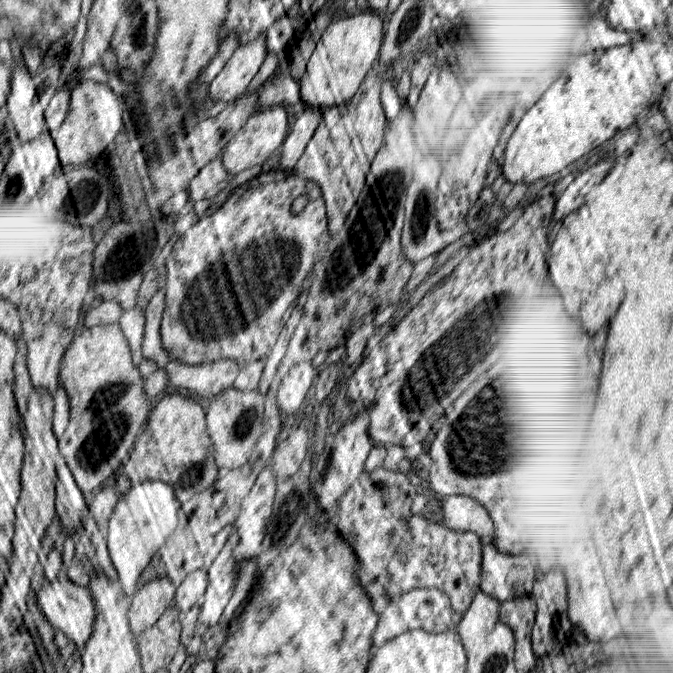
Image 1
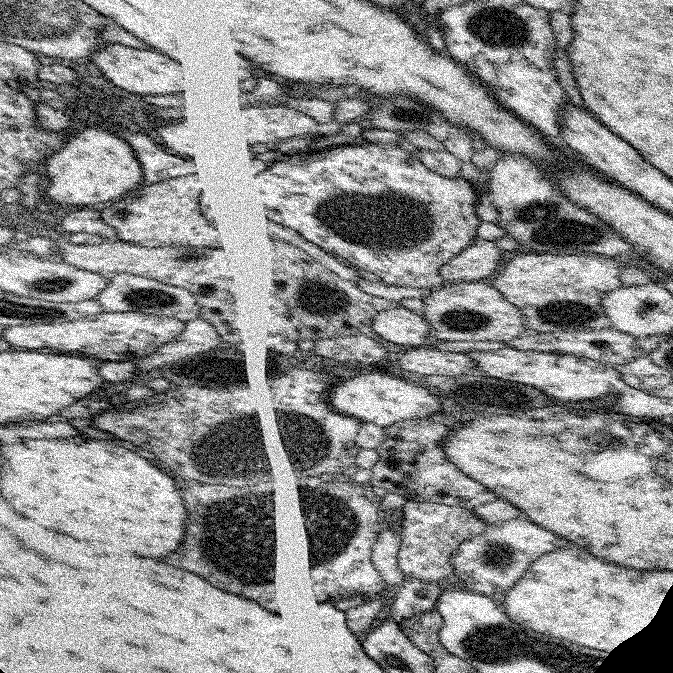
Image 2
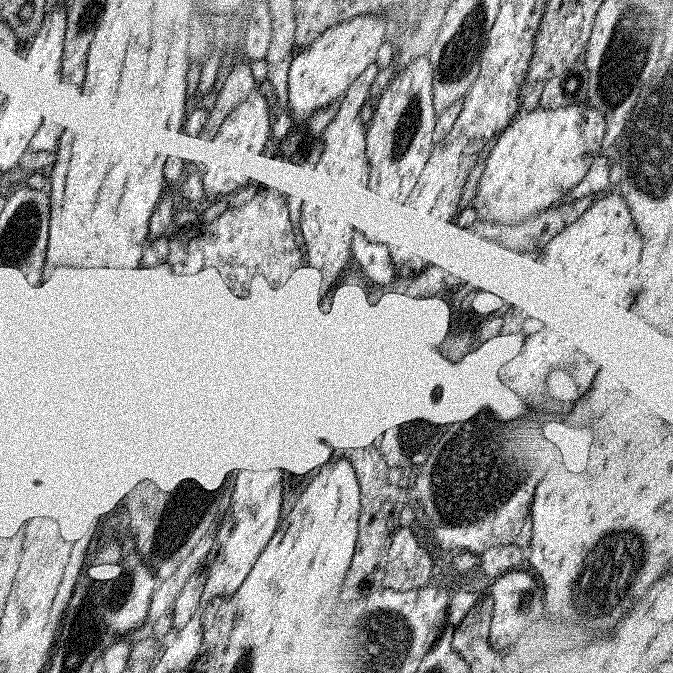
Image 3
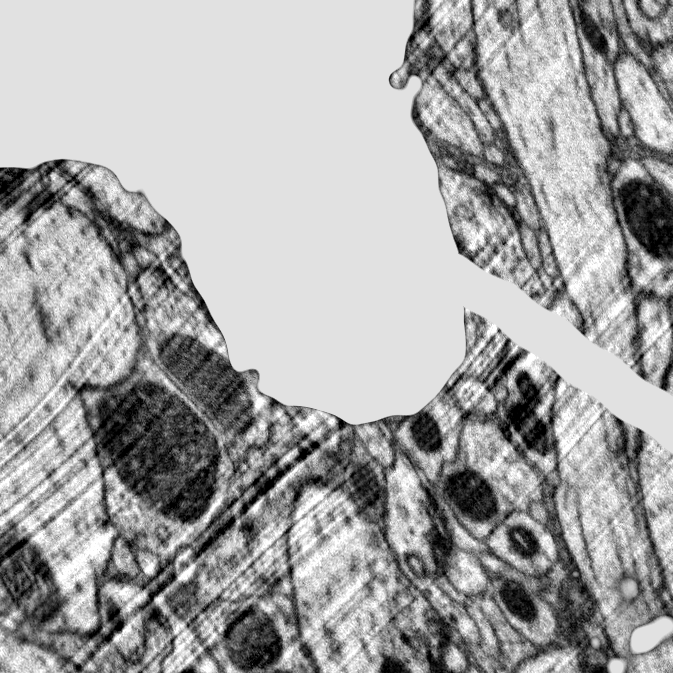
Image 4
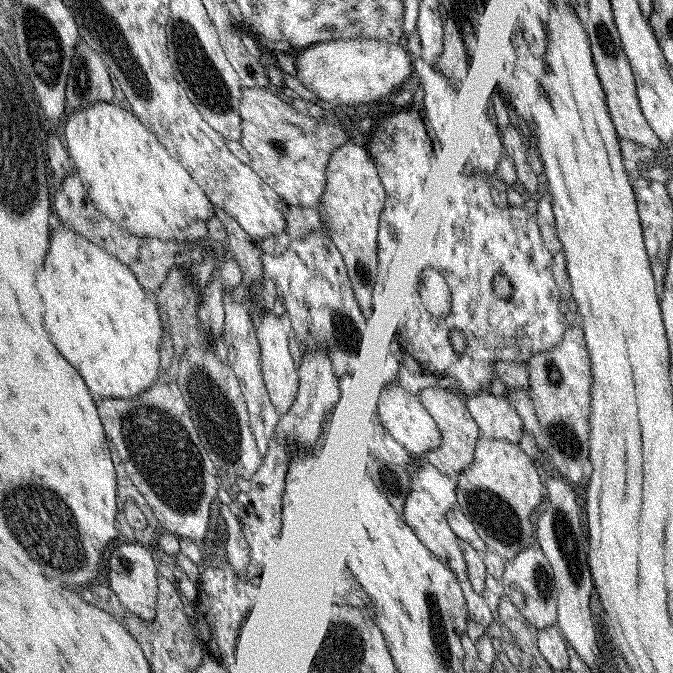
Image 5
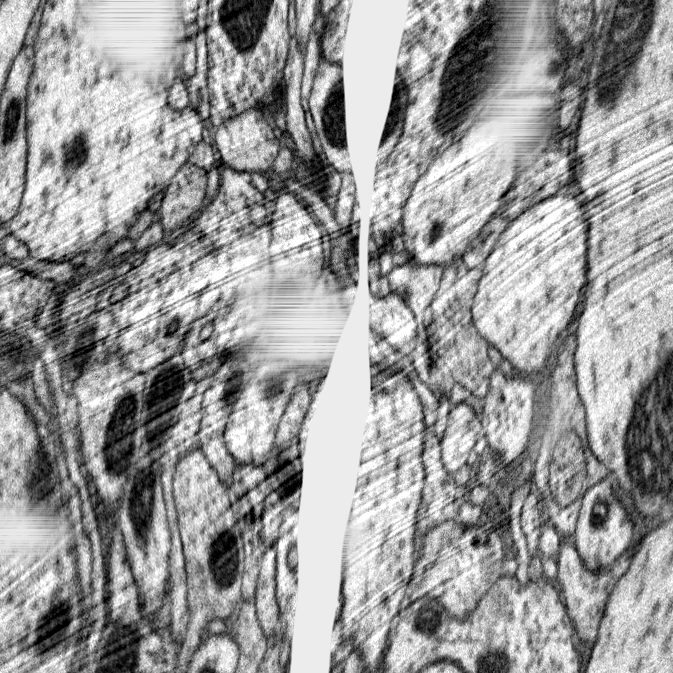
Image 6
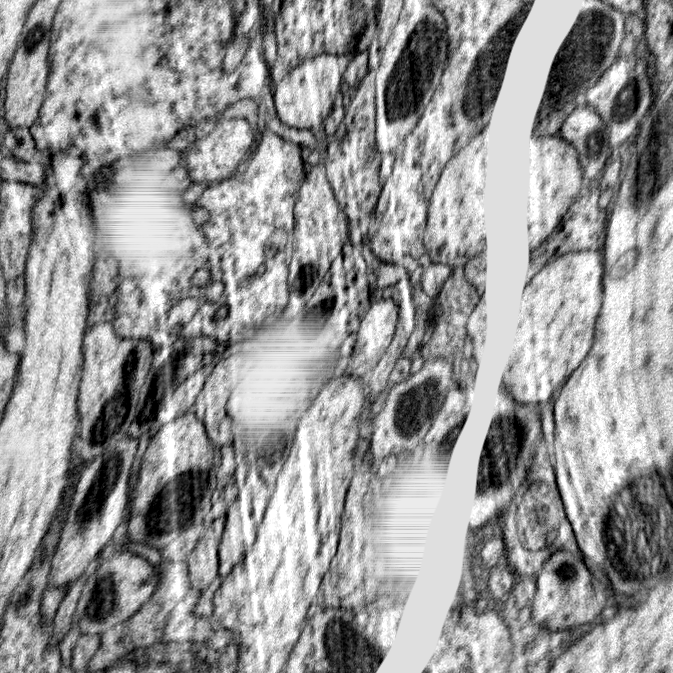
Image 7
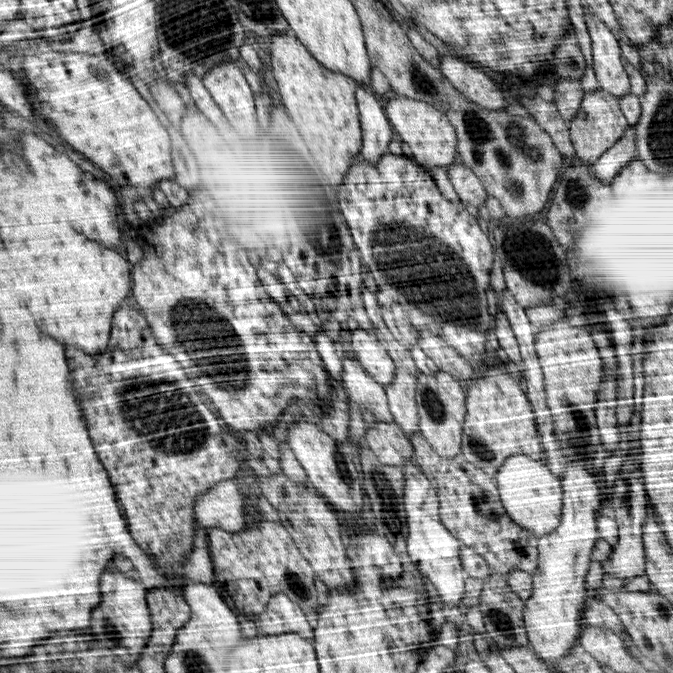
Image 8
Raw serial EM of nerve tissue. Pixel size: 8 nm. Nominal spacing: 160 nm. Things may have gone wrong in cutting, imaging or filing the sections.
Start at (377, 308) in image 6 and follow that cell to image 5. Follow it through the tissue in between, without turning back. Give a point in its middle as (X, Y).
(282, 380)

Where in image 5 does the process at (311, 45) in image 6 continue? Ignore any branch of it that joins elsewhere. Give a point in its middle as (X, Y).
(289, 146)

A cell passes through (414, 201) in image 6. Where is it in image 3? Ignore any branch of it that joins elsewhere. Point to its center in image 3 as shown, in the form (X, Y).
(542, 155)

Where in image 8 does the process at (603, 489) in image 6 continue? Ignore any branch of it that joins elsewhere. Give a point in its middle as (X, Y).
(123, 622)

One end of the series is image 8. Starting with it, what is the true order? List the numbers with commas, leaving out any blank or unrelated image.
8, 1, 2, 4, 3, 5, 7, 6

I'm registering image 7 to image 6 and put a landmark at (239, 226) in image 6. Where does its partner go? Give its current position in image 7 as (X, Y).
(263, 205)

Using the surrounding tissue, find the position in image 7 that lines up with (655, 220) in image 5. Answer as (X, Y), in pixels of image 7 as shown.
(11, 220)

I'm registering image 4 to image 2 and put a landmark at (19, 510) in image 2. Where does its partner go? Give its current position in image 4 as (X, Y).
(10, 236)

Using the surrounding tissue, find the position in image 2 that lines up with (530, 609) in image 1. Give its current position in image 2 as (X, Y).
(405, 644)

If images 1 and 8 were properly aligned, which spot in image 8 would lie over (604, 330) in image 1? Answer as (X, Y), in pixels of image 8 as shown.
(80, 359)

